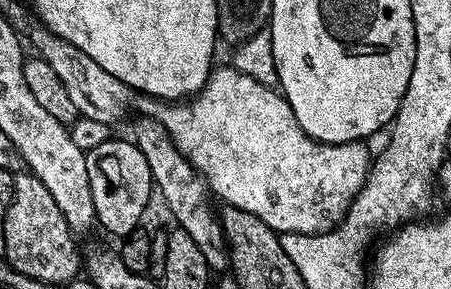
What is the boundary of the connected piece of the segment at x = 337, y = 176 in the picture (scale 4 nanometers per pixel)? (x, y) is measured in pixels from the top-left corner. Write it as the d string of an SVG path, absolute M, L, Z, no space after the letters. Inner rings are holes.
M34 26L30 32L30 44L38 51L35 53L40 59L48 62L52 70L56 70L56 76L60 78L60 82L64 82L64 90L68 90L68 98L72 98L75 113L79 117L113 125L125 114L126 104L131 104L138 111L139 117L159 120L164 130L168 130L168 134L176 142L176 146L206 179L211 193L219 201L223 200L223 205L248 210L248 214L256 214L260 222L264 222L279 234L317 234L335 227L346 215L350 203L354 201L356 194L364 186L367 174L370 173L372 152L365 148L365 143L325 144L312 139L296 122L292 106L288 106L285 96L277 87L256 82L256 78L250 78L248 74L232 66L215 67L201 92L189 102L159 102L153 96L135 92L125 81L113 79L111 75L103 72L101 67L87 68L86 65L91 62L88 54L76 52L72 42L52 34L46 28ZM72 56L72 64L80 68L81 78L71 78L68 75L68 58Z

